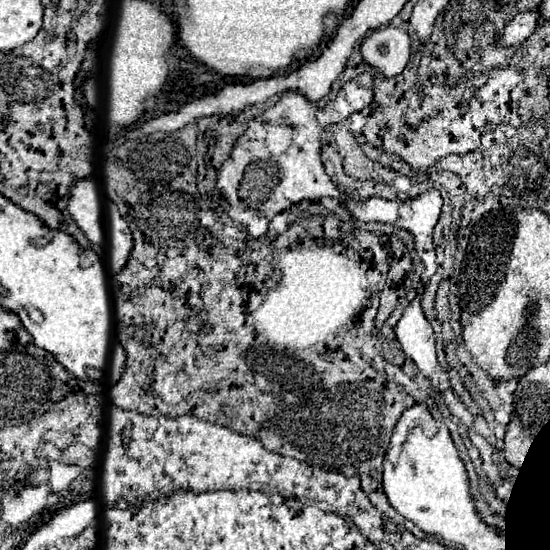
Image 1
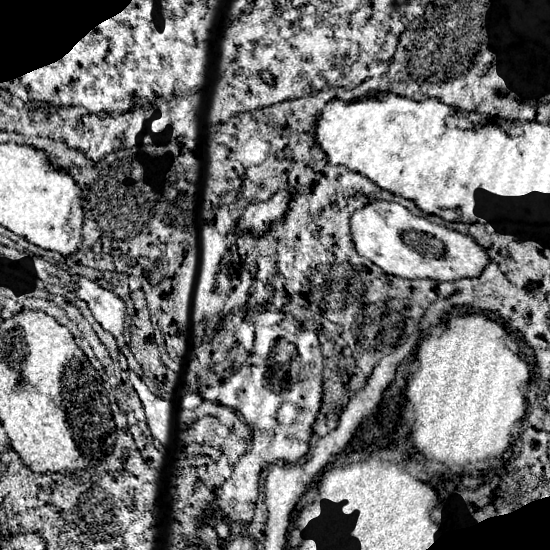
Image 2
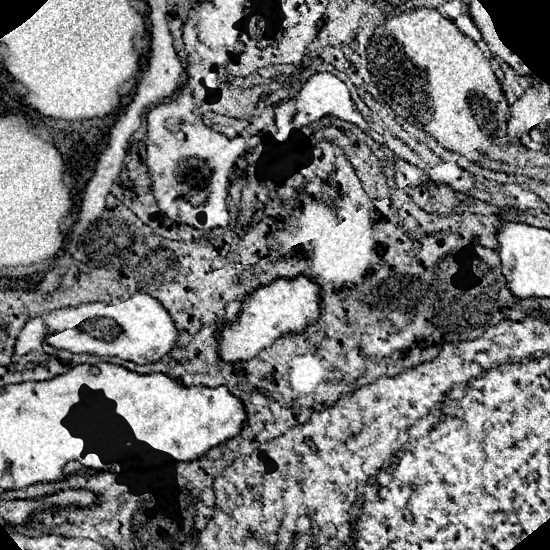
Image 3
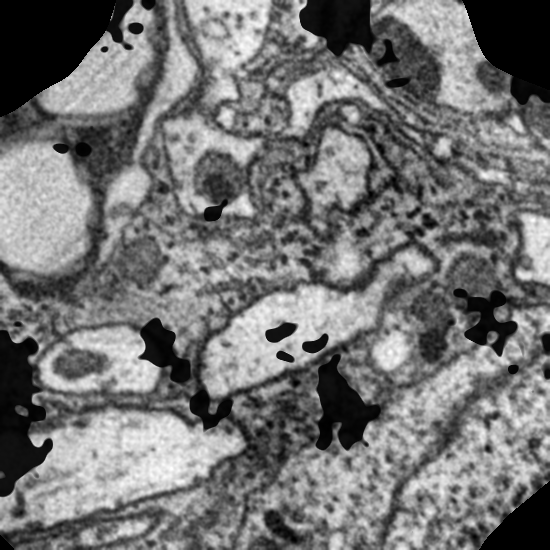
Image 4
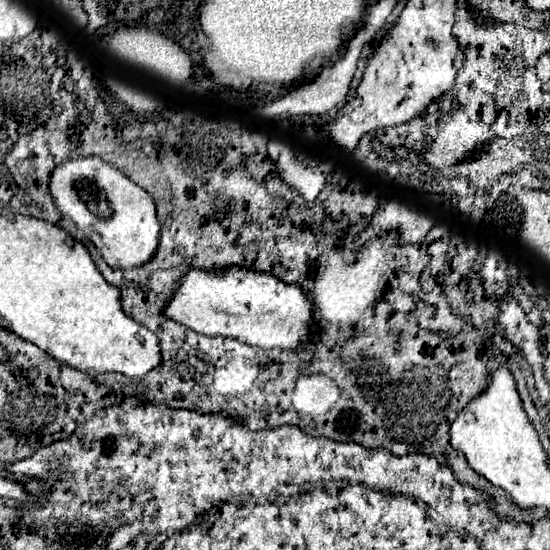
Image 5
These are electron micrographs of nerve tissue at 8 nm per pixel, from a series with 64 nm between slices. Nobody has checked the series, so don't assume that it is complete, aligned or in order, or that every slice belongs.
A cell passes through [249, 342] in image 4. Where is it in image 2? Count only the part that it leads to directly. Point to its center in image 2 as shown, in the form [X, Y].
[258, 218]

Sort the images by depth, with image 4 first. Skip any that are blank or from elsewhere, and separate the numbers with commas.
4, 5, 3, 2, 1

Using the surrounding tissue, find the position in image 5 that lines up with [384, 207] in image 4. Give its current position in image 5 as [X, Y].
[418, 272]

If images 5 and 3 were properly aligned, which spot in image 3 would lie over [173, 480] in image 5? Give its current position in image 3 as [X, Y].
[320, 490]

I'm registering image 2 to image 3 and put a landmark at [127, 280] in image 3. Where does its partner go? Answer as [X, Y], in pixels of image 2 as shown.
[366, 287]

